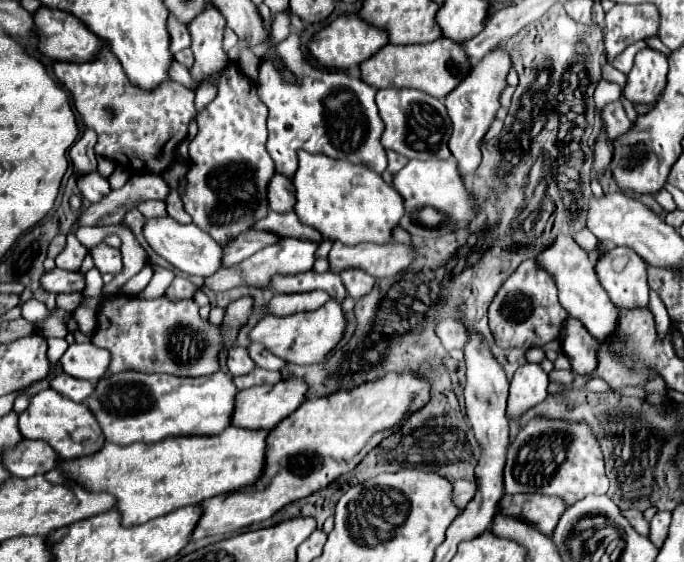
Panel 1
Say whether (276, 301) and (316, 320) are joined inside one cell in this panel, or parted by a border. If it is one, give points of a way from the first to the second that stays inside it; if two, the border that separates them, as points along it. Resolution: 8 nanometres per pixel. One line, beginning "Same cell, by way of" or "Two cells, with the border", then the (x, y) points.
Two cells, with the border (268, 313), (278, 316), (287, 316), (294, 315), (297, 313), (311, 312), (320, 309), (327, 301), (329, 301), (329, 299), (332, 298)

